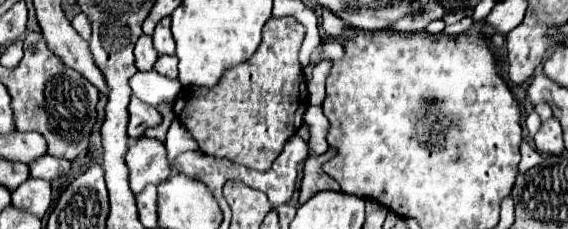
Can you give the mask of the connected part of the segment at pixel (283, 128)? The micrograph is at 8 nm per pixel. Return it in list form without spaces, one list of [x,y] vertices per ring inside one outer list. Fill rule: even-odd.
[[[271,17],[263,27],[263,41],[249,61],[225,71],[211,89],[181,89],[173,111],[205,155],[223,157],[255,171],[271,167],[283,145],[303,125],[303,115],[309,105],[307,81],[299,63],[303,39],[305,27],[299,21],[293,17]]]

